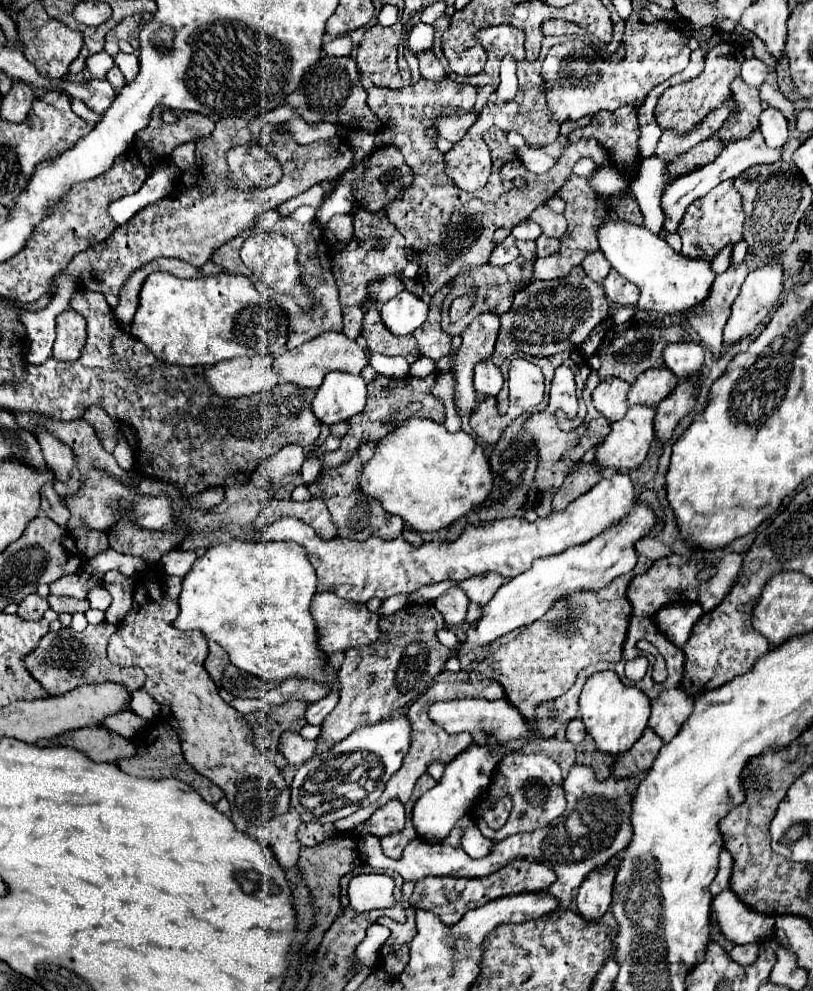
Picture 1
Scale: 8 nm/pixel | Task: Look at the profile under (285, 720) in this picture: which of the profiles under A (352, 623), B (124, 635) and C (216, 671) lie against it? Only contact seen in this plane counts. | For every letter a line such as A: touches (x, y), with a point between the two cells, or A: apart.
A: apart
B: touches (253, 738)
C: apart

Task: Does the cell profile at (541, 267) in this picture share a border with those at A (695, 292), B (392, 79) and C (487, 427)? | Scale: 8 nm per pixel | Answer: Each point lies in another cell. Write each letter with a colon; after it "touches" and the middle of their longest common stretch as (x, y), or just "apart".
A: touches (599, 229)
B: apart
C: apart

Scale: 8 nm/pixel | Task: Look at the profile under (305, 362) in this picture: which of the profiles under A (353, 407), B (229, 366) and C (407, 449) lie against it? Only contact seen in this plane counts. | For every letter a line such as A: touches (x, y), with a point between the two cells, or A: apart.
A: touches (336, 371)
B: touches (275, 371)
C: apart

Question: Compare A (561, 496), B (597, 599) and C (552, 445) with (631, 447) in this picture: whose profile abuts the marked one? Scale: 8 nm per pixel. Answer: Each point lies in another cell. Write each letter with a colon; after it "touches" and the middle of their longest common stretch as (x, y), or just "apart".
A: touches (599, 467)
B: apart
C: touches (606, 436)

